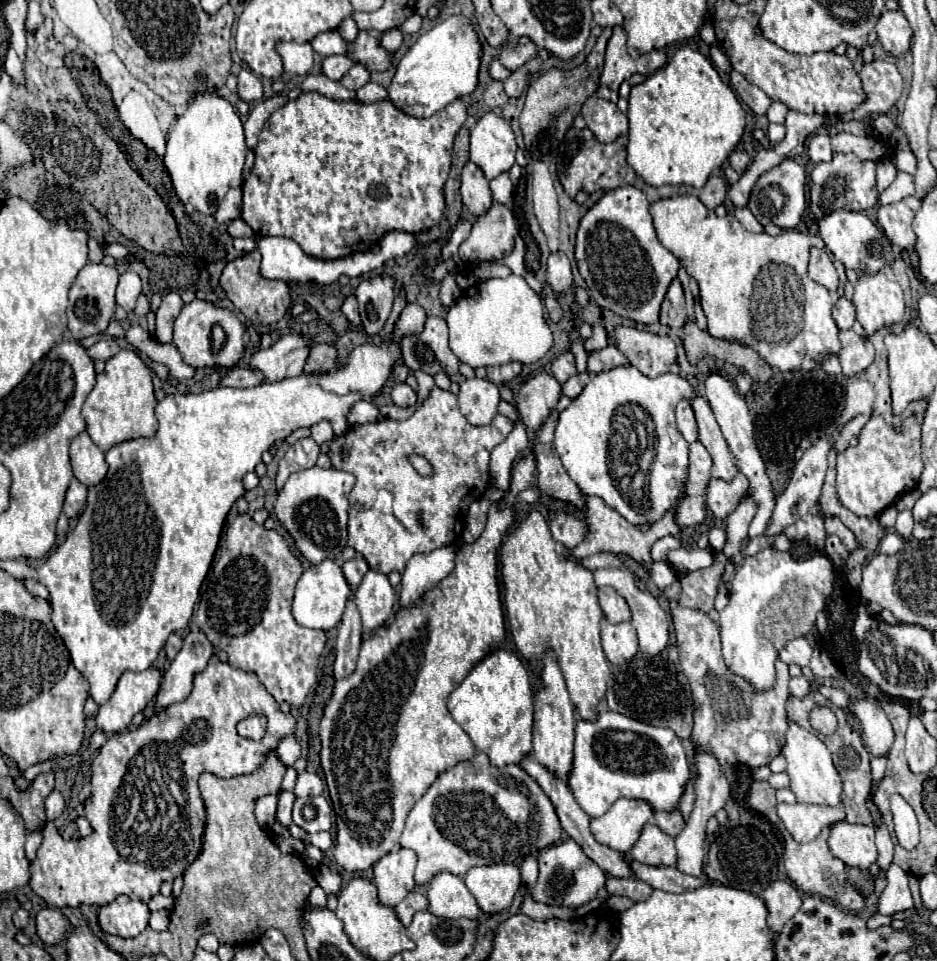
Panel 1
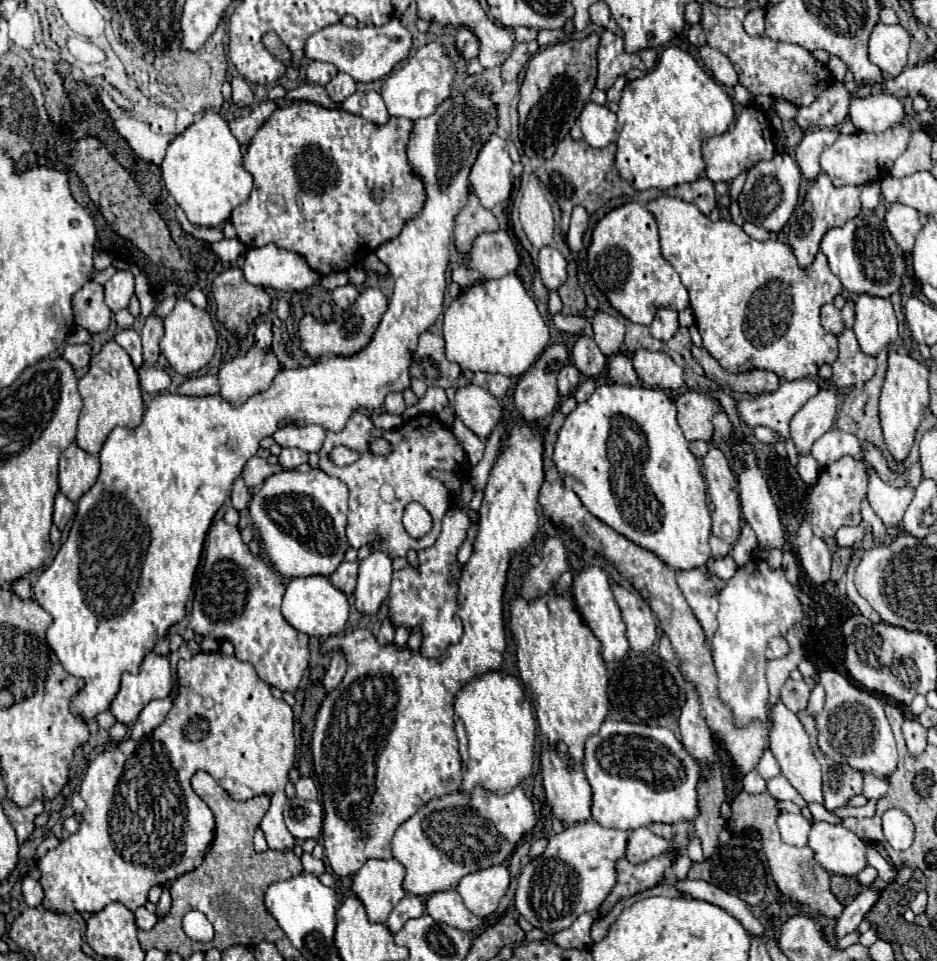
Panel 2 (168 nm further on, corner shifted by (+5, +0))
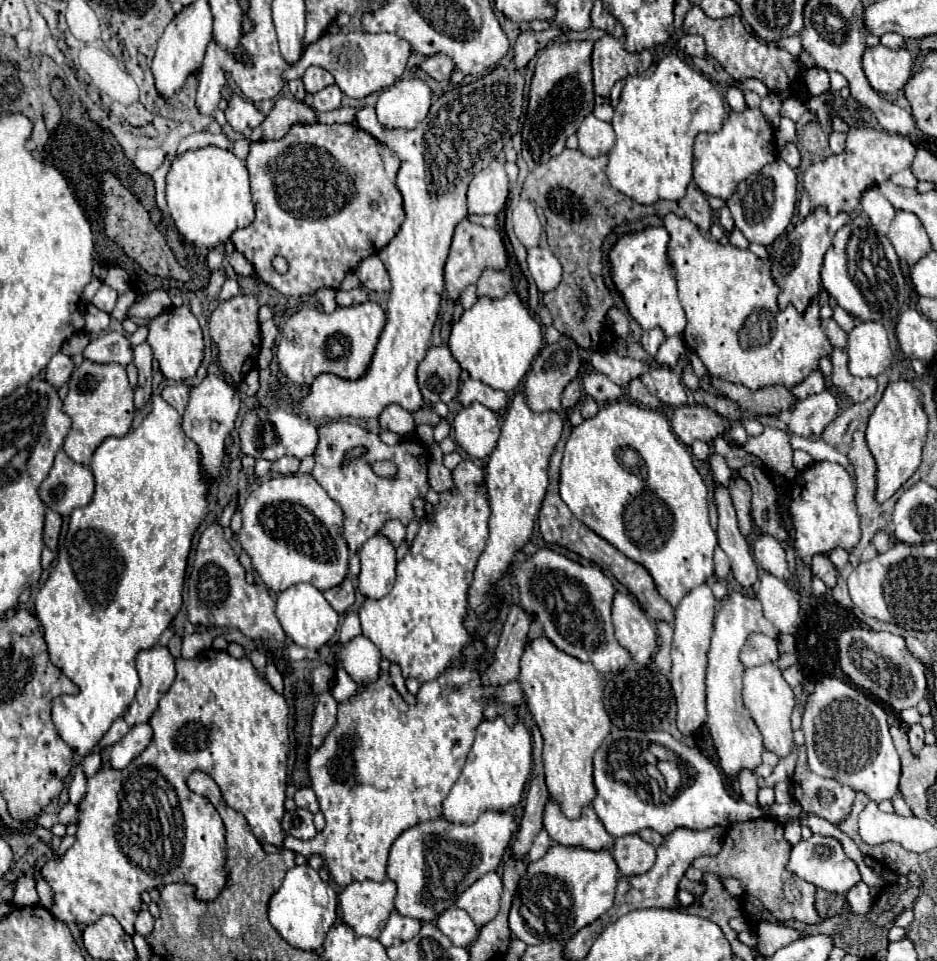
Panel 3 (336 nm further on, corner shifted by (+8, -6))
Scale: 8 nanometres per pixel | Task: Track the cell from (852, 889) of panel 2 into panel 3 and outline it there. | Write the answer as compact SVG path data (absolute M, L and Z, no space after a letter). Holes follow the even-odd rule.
M824 889L816 891L816 911L818 911L820 919L828 919L828 917L842 913L844 905L846 905L846 897L836 895L836 893L828 893Z

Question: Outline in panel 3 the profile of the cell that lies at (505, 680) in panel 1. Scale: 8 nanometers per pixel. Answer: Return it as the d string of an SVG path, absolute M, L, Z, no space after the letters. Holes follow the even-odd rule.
M502 717L482 721L476 729L474 745L468 753L466 765L442 803L442 817L450 823L472 825L484 811L510 811L522 801L526 781L532 771L532 737L524 723L508 727Z

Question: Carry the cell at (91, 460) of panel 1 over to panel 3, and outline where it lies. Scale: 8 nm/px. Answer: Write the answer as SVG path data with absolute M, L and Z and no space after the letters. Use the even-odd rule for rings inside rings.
M58 451L48 477L40 483L38 495L48 509L66 517L92 501L94 475L90 467L78 465L64 451Z

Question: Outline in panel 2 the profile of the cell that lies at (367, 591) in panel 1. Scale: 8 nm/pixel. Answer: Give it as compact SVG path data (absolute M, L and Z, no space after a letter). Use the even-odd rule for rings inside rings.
M373 551L359 563L359 579L355 587L355 609L361 615L377 615L391 587L391 561L383 551Z

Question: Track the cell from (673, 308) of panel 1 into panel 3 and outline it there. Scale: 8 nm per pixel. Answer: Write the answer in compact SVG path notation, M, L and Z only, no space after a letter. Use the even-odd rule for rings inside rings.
M652 329L652 331L644 331L642 337L640 337L640 345L646 353L650 355L656 355L660 343L666 339L666 335L660 331L660 329Z

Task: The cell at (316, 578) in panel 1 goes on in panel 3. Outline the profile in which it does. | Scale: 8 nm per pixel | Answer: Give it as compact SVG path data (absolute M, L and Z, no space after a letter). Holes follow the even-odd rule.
M298 583L298 585L292 585L290 589L282 591L276 601L276 617L278 617L286 637L306 649L320 649L322 645L326 645L334 637L338 619L340 619L338 613L328 605L324 595L310 583Z

